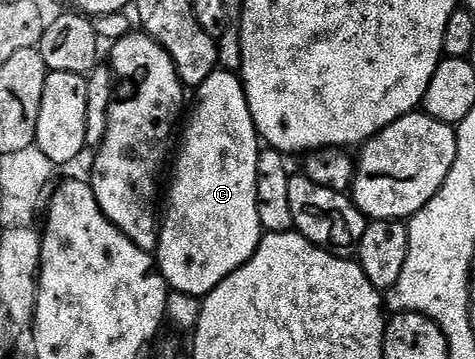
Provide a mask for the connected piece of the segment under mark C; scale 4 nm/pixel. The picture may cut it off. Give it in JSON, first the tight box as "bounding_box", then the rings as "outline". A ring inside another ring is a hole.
{"bounding_box":[155,78,263,300],"outline":[[[208,78],[199,87],[196,87],[197,103],[193,106],[193,115],[189,118],[189,123],[185,126],[185,135],[181,138],[181,151],[177,154],[177,171],[173,174],[173,183],[169,186],[169,203],[165,206],[165,219],[160,219],[159,233],[157,236],[157,248],[155,251],[155,266],[162,278],[165,279],[170,291],[179,294],[190,294],[191,297],[201,300],[206,294],[209,294],[219,285],[227,275],[235,272],[241,267],[248,258],[257,251],[257,245],[261,243],[263,231],[261,229],[261,221],[259,220],[259,208],[257,207],[257,179],[255,170],[252,165],[241,166],[245,162],[245,158],[241,155],[241,150],[237,145],[240,144],[241,138],[236,134],[237,118],[233,114],[221,114],[221,110],[217,106],[212,106],[213,93],[216,92],[216,81]]]}

